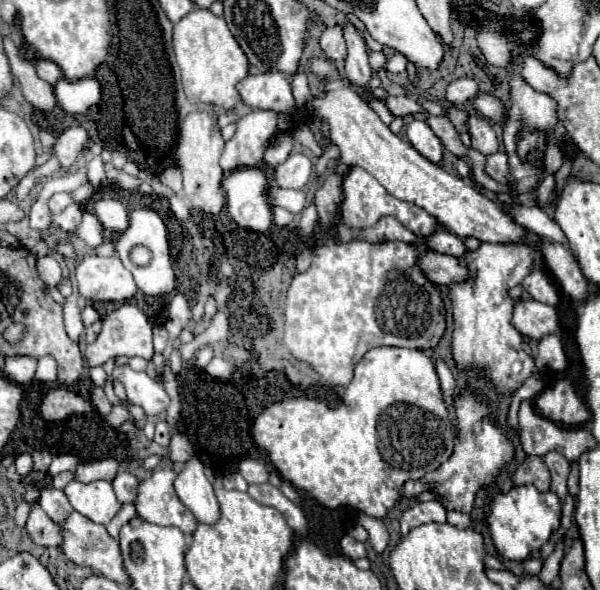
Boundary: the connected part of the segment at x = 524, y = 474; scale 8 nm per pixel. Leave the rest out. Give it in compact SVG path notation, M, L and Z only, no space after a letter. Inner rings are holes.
M525 457L525 461L521 465L517 465L515 473L513 473L513 485L521 487L521 485L533 485L537 487L537 491L545 493L549 491L549 471L543 465L541 457Z

